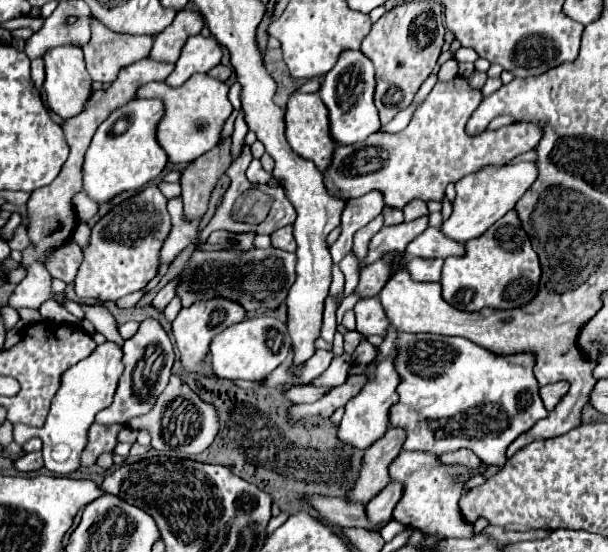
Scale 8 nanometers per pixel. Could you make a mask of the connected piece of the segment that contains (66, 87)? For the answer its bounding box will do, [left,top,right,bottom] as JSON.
[43,46,93,120]

